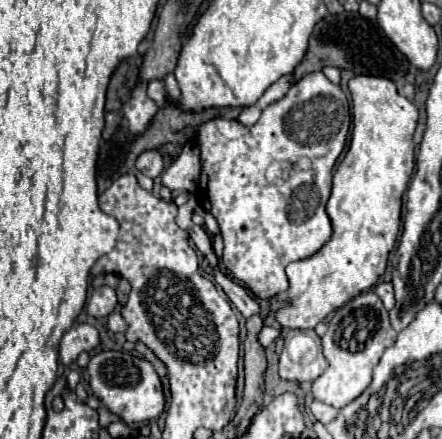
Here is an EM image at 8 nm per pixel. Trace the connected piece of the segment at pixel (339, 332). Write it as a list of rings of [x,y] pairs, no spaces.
[[[370,290],[370,292],[362,292],[360,296],[352,298],[346,306],[338,308],[334,312],[334,316],[328,320],[328,332],[324,334],[322,338],[322,348],[324,348],[324,356],[328,360],[328,370],[318,376],[312,384],[312,394],[316,400],[324,402],[324,404],[330,404],[334,408],[344,408],[348,406],[352,400],[356,400],[372,382],[372,368],[380,362],[382,354],[386,348],[390,348],[394,344],[394,338],[396,338],[396,332],[394,328],[390,326],[390,320],[388,320],[388,310],[382,306],[382,300]]]

